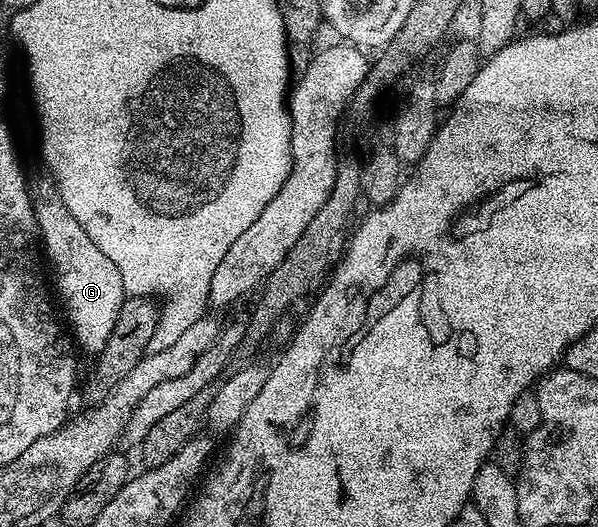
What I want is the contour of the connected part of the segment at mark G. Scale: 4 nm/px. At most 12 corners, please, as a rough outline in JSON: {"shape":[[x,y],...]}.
{"shape":[[54,179],[35,220],[74,343],[97,354],[125,299],[121,274],[69,214]]}

